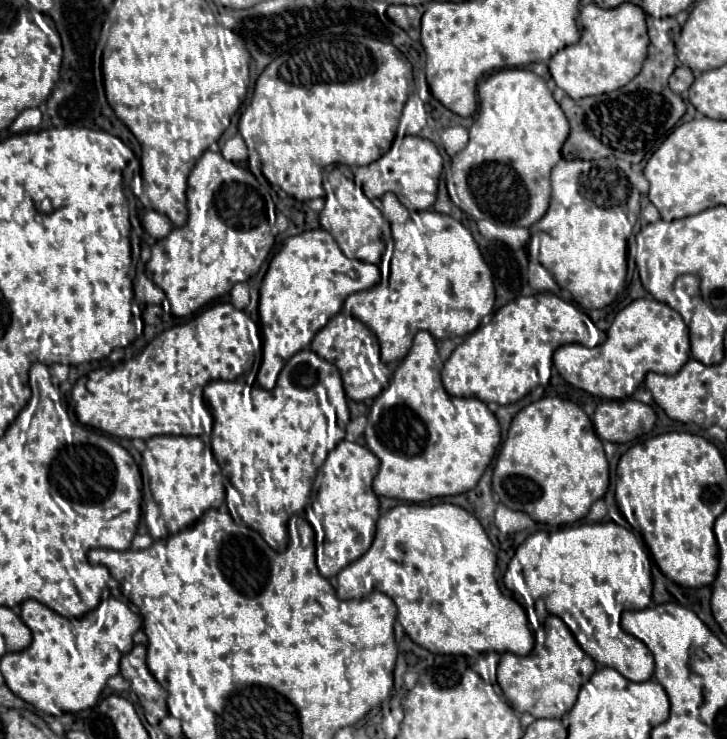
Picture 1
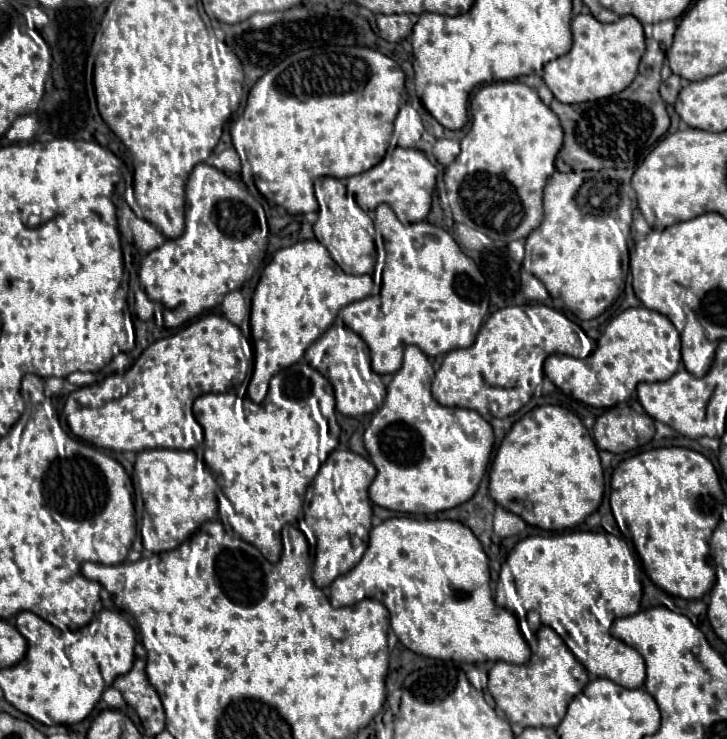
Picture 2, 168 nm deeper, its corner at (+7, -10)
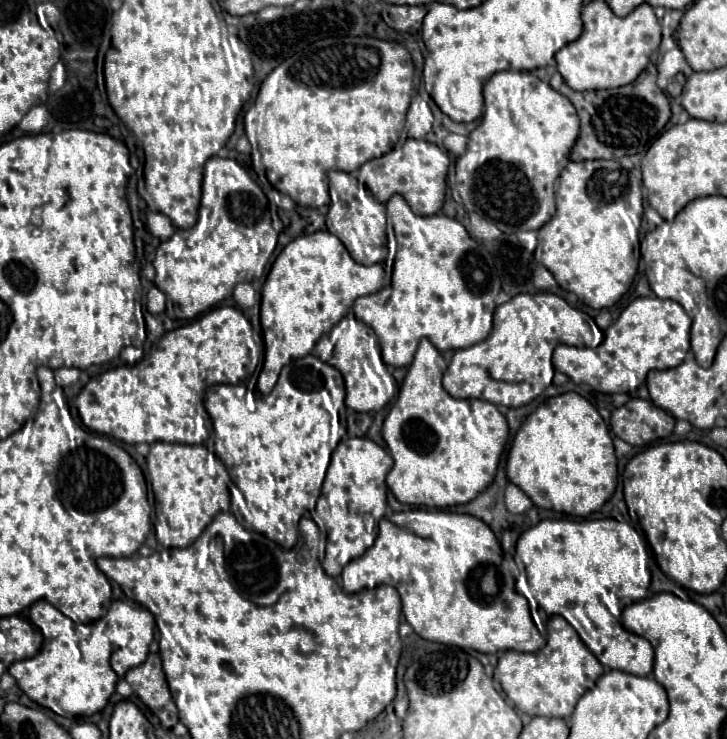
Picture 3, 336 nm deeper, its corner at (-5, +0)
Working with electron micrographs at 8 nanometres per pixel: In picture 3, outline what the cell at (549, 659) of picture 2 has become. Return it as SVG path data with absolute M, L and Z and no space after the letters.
M552 617L547 623L546 645L535 653L506 651L496 665L500 685L506 697L528 715L568 717L576 701L592 689L596 679L604 673L600 661L576 635L574 627L564 617Z

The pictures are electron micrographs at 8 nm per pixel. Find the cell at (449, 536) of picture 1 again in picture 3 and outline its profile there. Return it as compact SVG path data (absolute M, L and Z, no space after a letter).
M412 508L380 519L374 545L364 555L352 559L342 571L342 587L346 593L356 593L376 585L392 585L400 593L402 613L422 639L480 653L498 653L508 649L538 651L546 645L530 617L526 597L516 593L510 573L502 575L502 549L496 535L478 517L458 515L444 509Z

